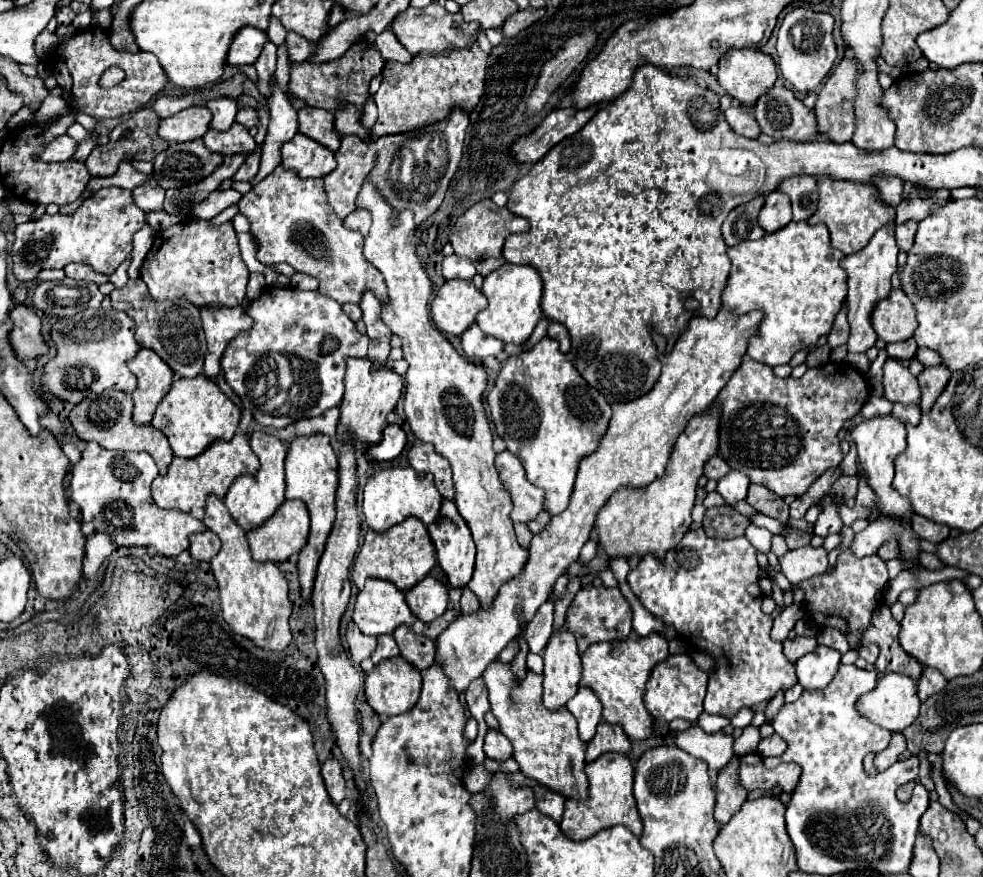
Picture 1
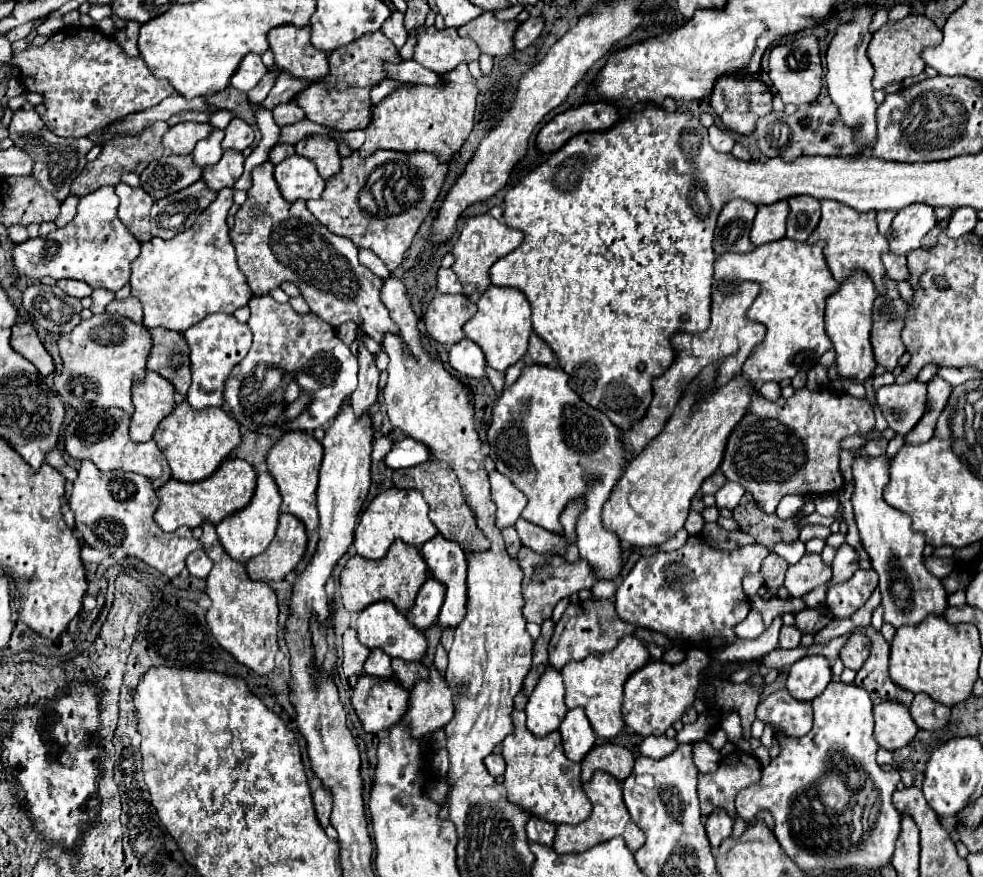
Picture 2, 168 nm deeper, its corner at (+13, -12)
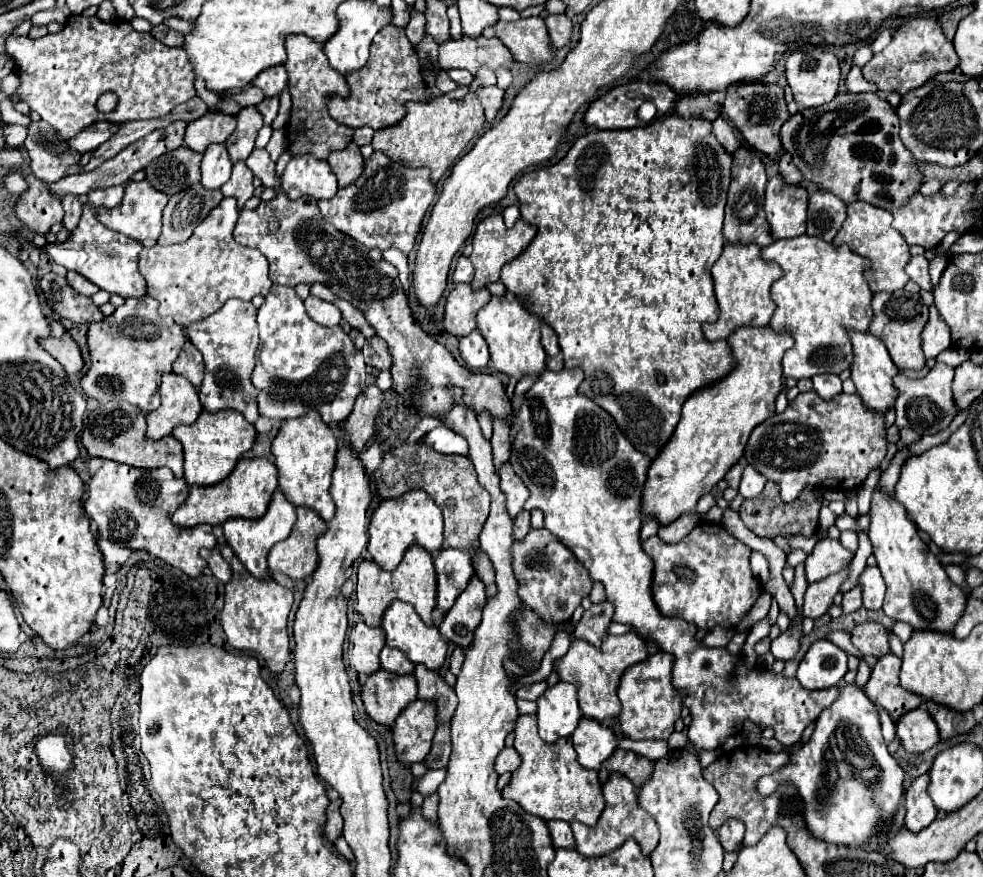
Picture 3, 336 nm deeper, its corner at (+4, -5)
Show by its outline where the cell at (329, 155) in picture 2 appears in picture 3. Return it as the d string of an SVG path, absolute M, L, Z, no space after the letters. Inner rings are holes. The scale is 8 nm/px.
M351 142L351 146L347 150L331 154L331 158L327 158L327 162L339 180L339 188L345 188L361 176L365 158L361 156L359 146L355 142Z

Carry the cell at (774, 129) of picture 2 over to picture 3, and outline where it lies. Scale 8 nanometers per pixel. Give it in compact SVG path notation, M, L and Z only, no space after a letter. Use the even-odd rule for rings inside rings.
M837 94L835 102L821 106L819 110L801 110L791 116L781 130L783 148L793 156L795 166L801 170L805 182L813 182L819 190L831 192L845 204L863 200L877 208L895 212L909 202L913 194L919 192L923 184L923 174L917 160L903 146L899 138L899 118L891 104L877 94Z

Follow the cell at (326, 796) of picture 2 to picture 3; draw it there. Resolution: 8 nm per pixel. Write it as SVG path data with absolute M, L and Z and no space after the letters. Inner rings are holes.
M331 802L327 808L327 824L325 824L325 836L329 842L335 842L341 836L343 830L343 818L339 814L339 806L341 802Z

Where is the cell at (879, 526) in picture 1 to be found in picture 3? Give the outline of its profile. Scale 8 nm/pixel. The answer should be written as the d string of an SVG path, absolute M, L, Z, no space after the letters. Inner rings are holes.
M849 568L841 570L839 574L829 576L825 580L809 584L809 588L805 592L805 604L803 604L803 616L805 618L813 618L815 620L815 618L823 616L831 608L833 598L839 592L841 582L847 578L847 572L849 572Z

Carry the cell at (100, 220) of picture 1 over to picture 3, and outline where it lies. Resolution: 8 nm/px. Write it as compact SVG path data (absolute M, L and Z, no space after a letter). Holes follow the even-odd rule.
M123 184L91 192L87 196L87 204L83 206L83 216L75 234L71 234L63 244L47 244L45 252L53 262L65 266L67 270L75 270L83 274L87 280L97 284L101 290L107 290L109 294L119 294L123 298L141 298L147 294L147 282L137 270L137 258L143 246L139 246L139 242L131 238L125 238L123 234L115 234L113 230L107 230L107 226L103 226L91 210L93 204L115 208L121 202L123 192L125 192Z

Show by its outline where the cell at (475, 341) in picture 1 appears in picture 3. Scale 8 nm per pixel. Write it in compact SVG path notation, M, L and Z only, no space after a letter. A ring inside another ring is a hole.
M477 330L459 340L459 354L469 370L483 370L489 364L487 342Z

